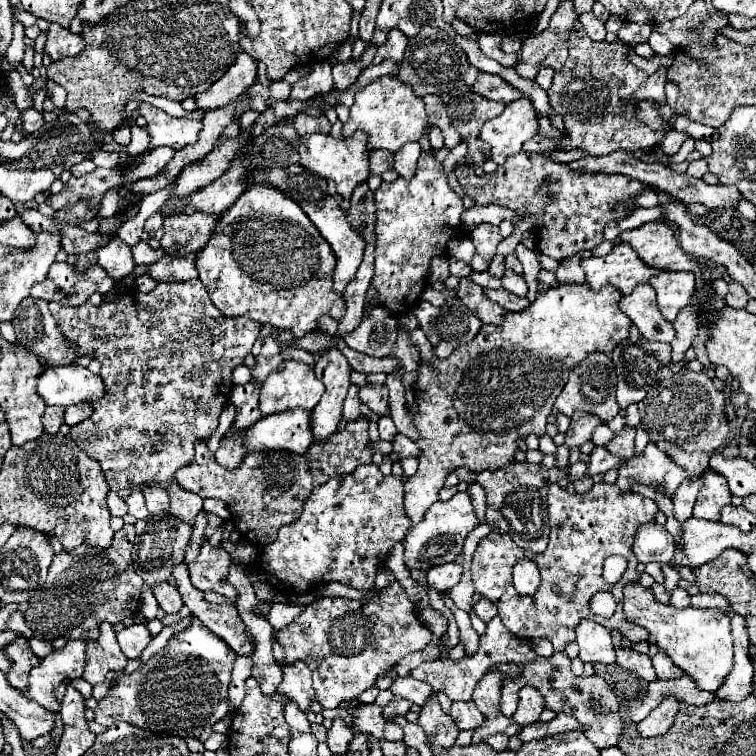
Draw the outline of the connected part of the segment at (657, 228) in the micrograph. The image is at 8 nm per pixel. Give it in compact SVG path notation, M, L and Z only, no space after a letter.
M664 220L646 222L640 228L626 230L620 234L620 238L622 242L628 242L648 266L662 270L694 272L698 286L702 284L700 266L696 264L696 260L692 260L692 256L682 250L674 230Z

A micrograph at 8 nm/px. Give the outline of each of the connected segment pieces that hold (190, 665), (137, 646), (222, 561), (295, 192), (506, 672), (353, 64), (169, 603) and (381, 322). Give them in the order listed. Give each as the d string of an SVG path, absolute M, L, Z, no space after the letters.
M192 618L190 626L186 626L184 630L176 632L170 638L164 652L154 654L136 672L122 676L118 684L106 692L106 696L98 702L98 708L94 710L96 714L94 720L102 726L112 726L112 722L124 720L128 724L134 724L138 728L146 728L152 732L162 732L162 734L180 736L180 738L190 738L190 736L198 738L204 728L220 722L230 710L228 686L230 686L230 674L232 674L234 660L236 656L224 644L224 640L214 636L198 618Z
M132 624L132 626L126 626L124 630L120 630L116 634L118 638L118 644L122 648L122 652L126 654L126 658L134 660L140 656L140 652L146 648L146 644L150 642L150 634L148 634L148 628L144 624Z
M204 540L198 560L188 568L192 584L198 590L222 594L230 604L236 604L238 592L228 582L228 552L222 548L222 544L212 546L208 540Z
M288 166L288 168L272 168L270 172L258 172L258 176L254 176L254 184L274 184L276 188L282 188L282 192L286 192L288 196L292 196L296 200L296 204L308 214L308 218L314 222L314 226L318 228L318 232L324 236L324 240L330 244L334 256L336 256L336 266L334 266L334 292L344 296L346 286L350 284L350 280L354 280L356 272L358 272L358 264L362 262L362 254L364 254L364 238L350 226L350 222L346 220L346 212L338 206L338 202L334 198L328 196L328 184L324 178L316 176L314 172L310 172L304 166Z
M496 664L474 688L472 700L476 702L478 710L484 716L484 724L488 726L492 720L502 716L500 712L500 698L502 698L502 680L504 678L520 678L522 668L518 664Z
M348 60L348 62L336 64L336 66L332 64L332 76L334 76L338 90L346 90L350 84L354 84L356 78L360 76L360 72L362 72L362 64L356 60Z
M158 582L154 586L154 596L160 604L160 608L166 612L166 614L176 614L180 612L180 608L184 606L182 604L182 598L178 596L178 590L174 586L170 586L168 582Z
M372 306L364 312L362 322L352 330L344 342L366 356L384 358L392 354L398 336L398 318L384 306Z

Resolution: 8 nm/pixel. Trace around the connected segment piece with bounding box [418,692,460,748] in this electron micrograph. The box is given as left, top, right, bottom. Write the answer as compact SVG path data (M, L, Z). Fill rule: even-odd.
M432 692L432 696L422 704L422 710L418 712L418 724L428 734L430 746L444 746L448 748L450 742L456 742L460 728L454 722L452 716L444 714L438 702L438 696Z

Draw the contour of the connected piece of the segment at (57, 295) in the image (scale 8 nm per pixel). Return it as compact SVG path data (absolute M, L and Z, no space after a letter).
M56 262L44 282L32 286L30 296L42 298L46 302L62 302L66 306L84 304L94 292L108 294L116 286L114 280L98 266L90 264L84 272L76 272L68 262Z

